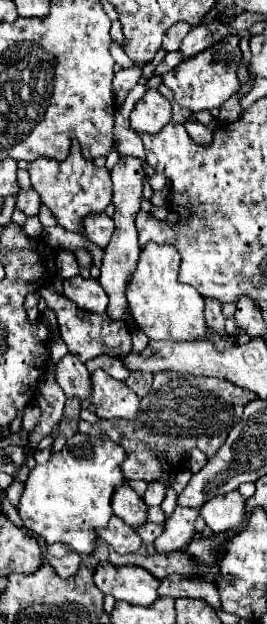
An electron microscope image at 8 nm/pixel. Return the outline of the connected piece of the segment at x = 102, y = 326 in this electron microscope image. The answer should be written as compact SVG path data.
M51 285L41 287L39 295L47 301L47 307L51 307L57 313L57 323L59 323L59 335L65 341L67 349L75 355L79 355L79 359L85 363L89 359L95 359L99 355L115 355L115 357L123 357L131 353L131 329L127 327L127 323L119 323L117 319L111 319L109 315L95 315L95 313L87 313L81 311L79 307L75 307L75 303L71 303L67 297L59 297Z

